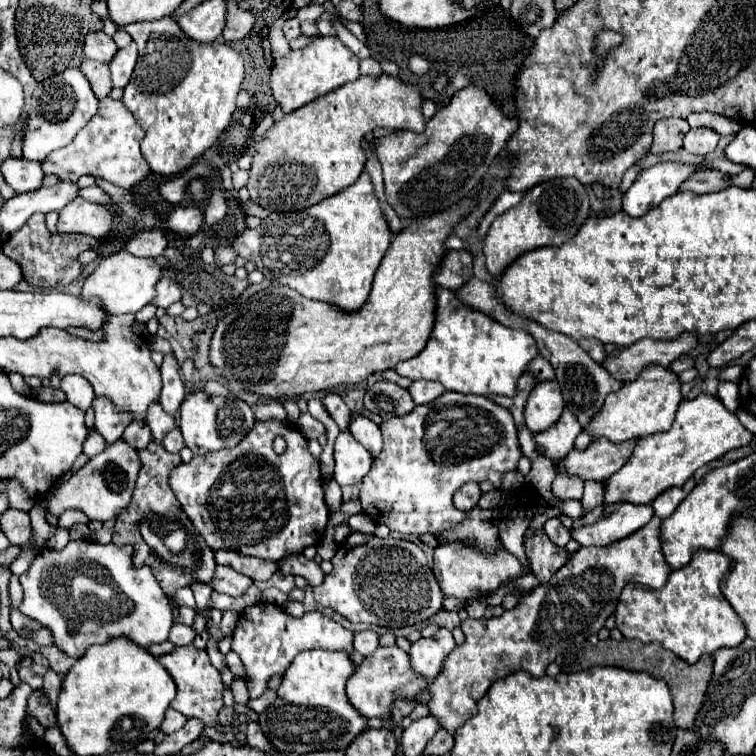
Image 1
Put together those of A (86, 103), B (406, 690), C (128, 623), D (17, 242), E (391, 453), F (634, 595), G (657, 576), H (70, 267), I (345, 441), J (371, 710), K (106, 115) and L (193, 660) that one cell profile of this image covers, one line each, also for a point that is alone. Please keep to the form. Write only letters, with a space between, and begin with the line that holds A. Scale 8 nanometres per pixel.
A
B J
C
D H
E
F
G
I
K
L

